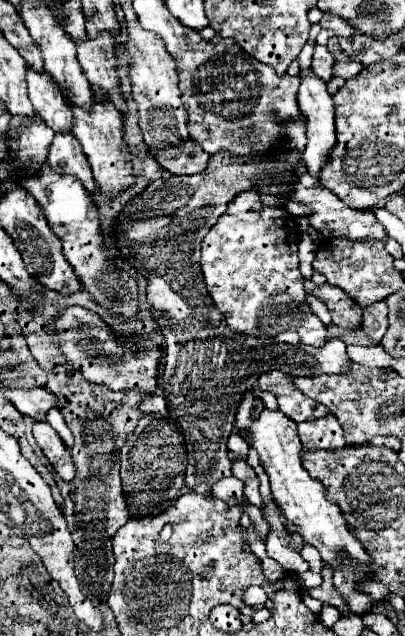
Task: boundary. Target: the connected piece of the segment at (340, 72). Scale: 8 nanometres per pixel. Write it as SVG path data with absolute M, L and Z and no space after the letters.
M344 61L340 65L336 65L336 77L344 77L344 79L350 79L354 75L358 75L360 71L364 69L362 63L356 63L356 61Z

